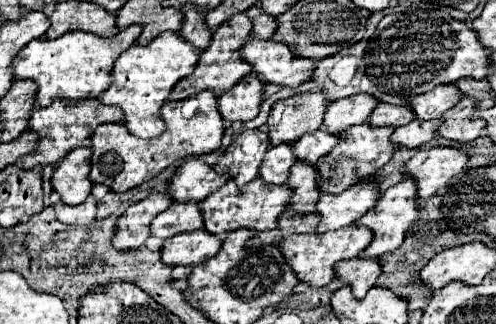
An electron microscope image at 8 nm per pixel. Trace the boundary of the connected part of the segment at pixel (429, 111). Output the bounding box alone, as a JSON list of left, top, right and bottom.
[410,83,462,119]

